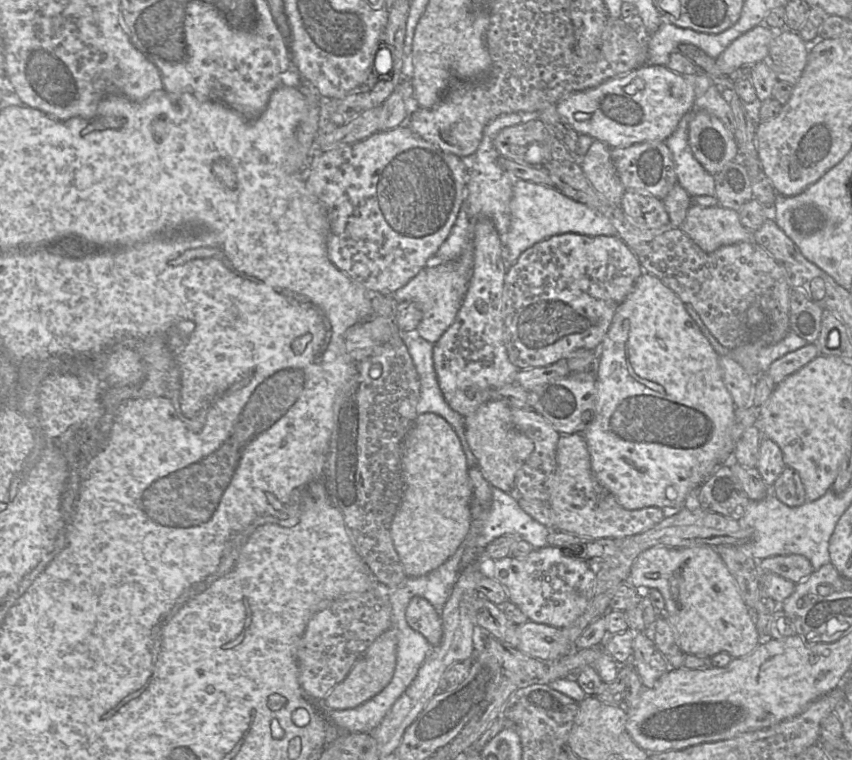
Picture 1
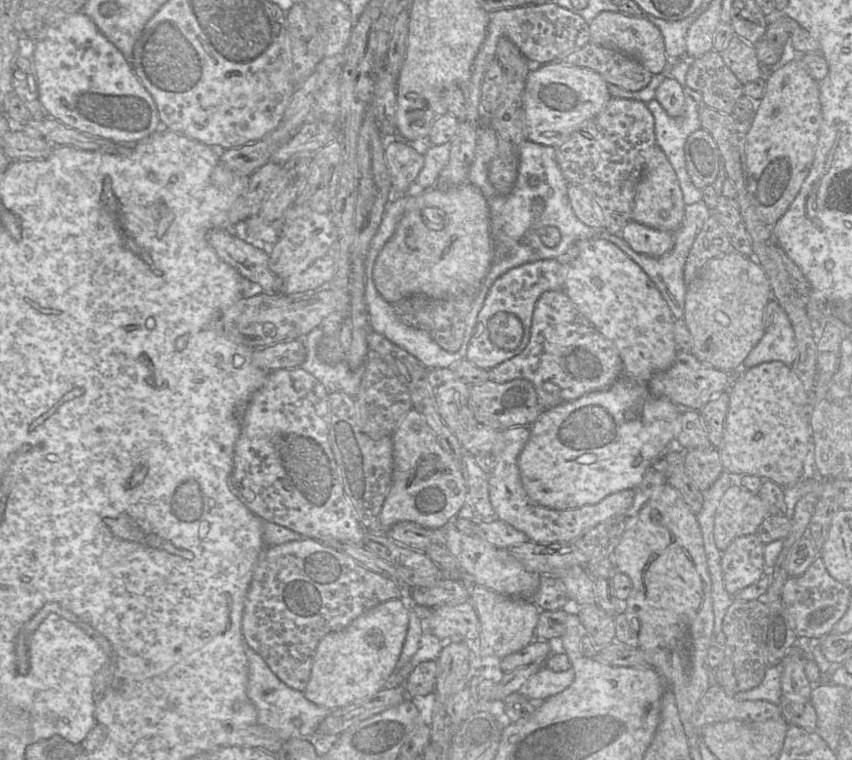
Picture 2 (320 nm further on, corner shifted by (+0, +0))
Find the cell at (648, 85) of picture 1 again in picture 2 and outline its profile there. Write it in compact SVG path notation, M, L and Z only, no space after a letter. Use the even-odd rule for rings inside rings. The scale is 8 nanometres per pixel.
M562 62L543 64L529 73L525 87L528 140L558 148L585 122L594 118L611 99L608 83L592 69Z

